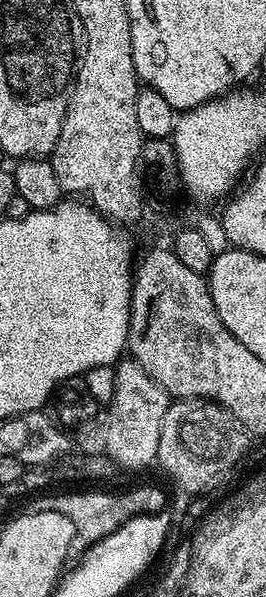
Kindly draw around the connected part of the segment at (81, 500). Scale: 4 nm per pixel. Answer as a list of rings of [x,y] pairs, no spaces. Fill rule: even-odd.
[[[134,486],[131,490],[86,490],[83,494],[58,492],[58,510],[66,510],[64,516],[68,516],[74,525],[72,544],[68,544],[68,559],[81,560],[86,550],[116,532],[126,521],[156,514],[166,507],[166,494],[158,486]]]

